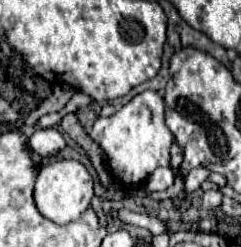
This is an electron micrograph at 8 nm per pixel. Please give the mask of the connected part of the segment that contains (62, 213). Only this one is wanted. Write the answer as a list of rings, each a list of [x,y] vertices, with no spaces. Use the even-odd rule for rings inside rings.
[[[61,159],[47,163],[39,169],[39,177],[35,181],[35,203],[43,217],[63,225],[81,217],[81,213],[89,207],[93,199],[93,177],[87,167],[77,159]]]

